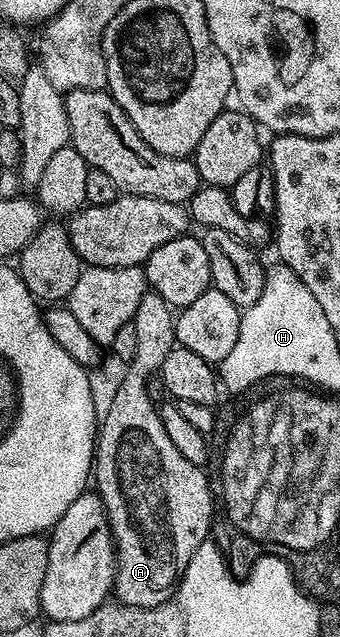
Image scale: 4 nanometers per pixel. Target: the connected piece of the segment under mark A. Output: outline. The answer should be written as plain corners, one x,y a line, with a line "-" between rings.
148,292
141,296
141,304
137,306
137,312
134,316
135,327
137,328
137,352
133,352
133,360
126,363
123,379
119,382
119,387
115,390
115,395
111,398
111,403
107,406
107,415
102,415
101,421
97,426
97,441
95,444
95,456
93,459
93,486
97,491
99,499
103,501
103,507
107,509
107,522
111,526
111,538
115,541
115,583
113,585
113,594
124,606
140,606
141,608
153,608
161,605
162,602
172,601
176,593
179,580
183,576
183,569
193,560
193,552
201,548
201,544
208,541
211,530
211,486
207,483
204,467
189,464
181,452
173,445
173,440
169,440
169,432
165,432
165,424
161,424
159,419
159,406
155,405
153,400
149,400
149,392
146,391
146,385
151,374
156,373
169,356
169,352
177,345
175,340
175,319
172,307
168,306
161,296
154,292

